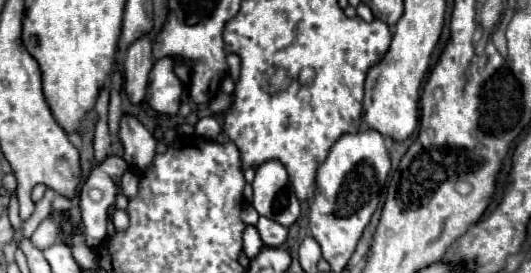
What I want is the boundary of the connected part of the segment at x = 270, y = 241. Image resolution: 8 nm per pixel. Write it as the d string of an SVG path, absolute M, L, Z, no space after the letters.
M259 218L257 232L265 246L281 246L287 240L287 228L269 218Z

